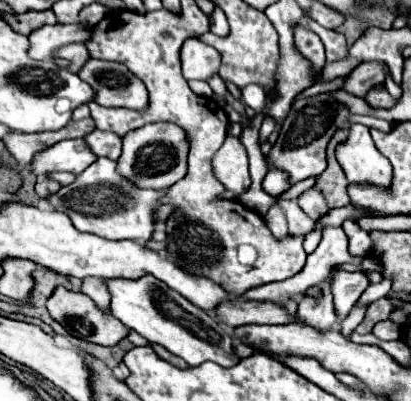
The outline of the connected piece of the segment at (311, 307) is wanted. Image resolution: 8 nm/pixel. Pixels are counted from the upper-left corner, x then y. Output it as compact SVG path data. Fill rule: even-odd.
M331 279L319 283L321 297L303 297L299 301L299 319L301 323L315 325L317 329L329 329L337 319L333 307L333 293L331 293Z

